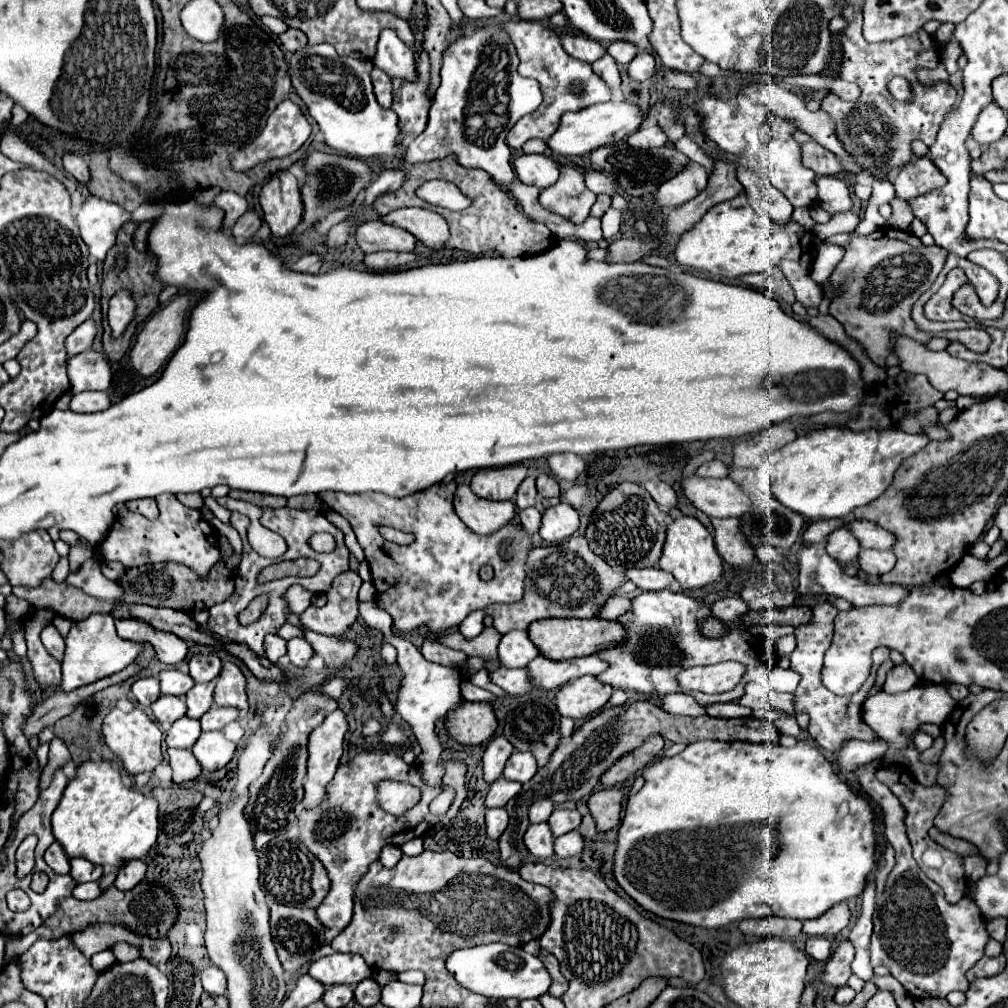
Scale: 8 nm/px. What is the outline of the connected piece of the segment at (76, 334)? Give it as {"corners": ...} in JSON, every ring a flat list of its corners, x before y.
{"corners":[[88,318,66,338,68,354,80,354,80,352,88,350,92,346,94,336,96,336,96,326,94,326,94,320]]}

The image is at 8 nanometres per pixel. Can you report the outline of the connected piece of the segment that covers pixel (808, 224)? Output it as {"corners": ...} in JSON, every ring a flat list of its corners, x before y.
{"corners":[[804,207,794,208,792,217,798,224,800,224,800,226,806,228,806,230,811,231,816,225,816,222,814,222,814,220,810,218,808,208]]}

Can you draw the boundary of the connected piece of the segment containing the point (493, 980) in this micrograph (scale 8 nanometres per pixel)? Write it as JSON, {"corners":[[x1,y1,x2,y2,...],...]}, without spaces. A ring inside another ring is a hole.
{"corners":[[484,944,476,948,456,950,446,960,448,972,470,992,488,996,492,1000,506,1000,506,998,540,998,548,992,552,978,544,968,542,960,524,952,522,948,512,948,508,944],[500,960,500,964,498,964]]}

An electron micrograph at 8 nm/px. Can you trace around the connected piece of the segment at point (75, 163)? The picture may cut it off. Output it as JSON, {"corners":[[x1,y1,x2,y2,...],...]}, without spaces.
{"corners":[[66,154,66,156,64,156,64,170,66,170,72,178,76,178,82,186,86,186,88,180,90,180,88,164,86,164,86,160,80,158,78,154]]}

